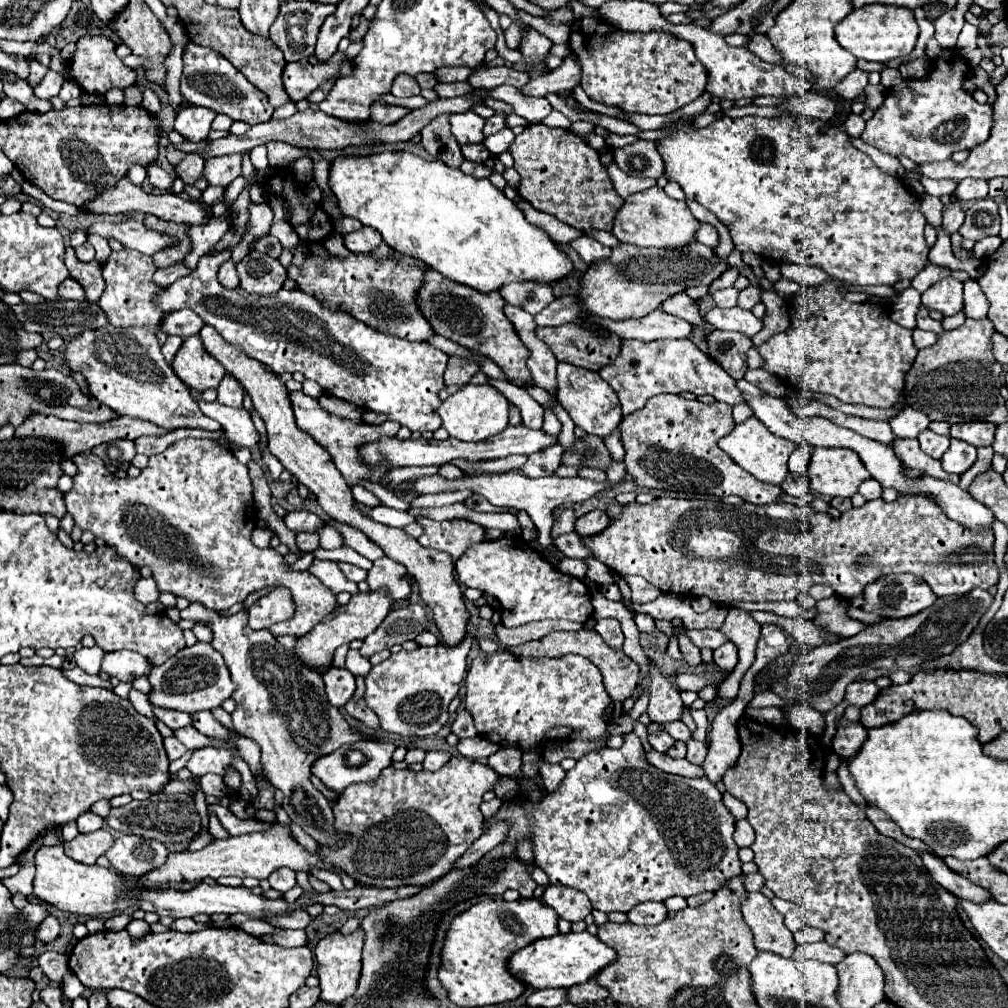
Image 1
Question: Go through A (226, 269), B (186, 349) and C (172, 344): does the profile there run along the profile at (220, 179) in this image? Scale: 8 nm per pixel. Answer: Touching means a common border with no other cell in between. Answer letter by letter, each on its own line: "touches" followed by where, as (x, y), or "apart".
A: apart
B: apart
C: apart

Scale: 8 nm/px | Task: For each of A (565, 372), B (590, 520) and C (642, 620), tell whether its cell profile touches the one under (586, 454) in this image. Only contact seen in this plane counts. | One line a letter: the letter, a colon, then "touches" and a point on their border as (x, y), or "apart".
A: touches (595, 435)
B: apart
C: apart

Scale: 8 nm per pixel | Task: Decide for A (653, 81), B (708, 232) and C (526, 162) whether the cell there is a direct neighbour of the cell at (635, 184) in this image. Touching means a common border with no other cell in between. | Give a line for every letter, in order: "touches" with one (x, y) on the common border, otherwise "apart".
A: apart
B: apart
C: touches (613, 184)

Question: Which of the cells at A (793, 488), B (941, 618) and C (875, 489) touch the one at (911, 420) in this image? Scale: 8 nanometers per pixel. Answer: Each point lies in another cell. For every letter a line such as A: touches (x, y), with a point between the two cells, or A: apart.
A: apart
B: apart
C: apart

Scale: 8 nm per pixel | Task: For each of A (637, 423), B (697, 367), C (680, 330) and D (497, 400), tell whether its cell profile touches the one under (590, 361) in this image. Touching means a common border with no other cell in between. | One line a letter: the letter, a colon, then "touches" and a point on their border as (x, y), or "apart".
A: apart
B: touches (614, 357)
C: touches (616, 335)
D: apart

